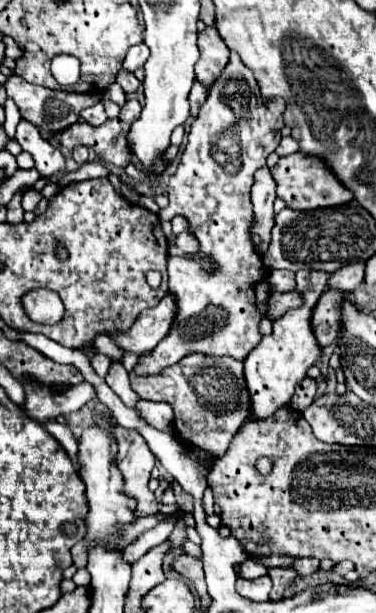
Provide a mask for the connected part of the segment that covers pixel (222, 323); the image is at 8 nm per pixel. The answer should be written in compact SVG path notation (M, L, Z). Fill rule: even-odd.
M231 53L229 65L209 89L207 101L191 125L189 143L181 153L177 171L171 175L169 181L169 205L159 211L161 221L165 221L165 217L185 215L185 219L189 221L189 231L199 241L199 251L193 255L193 259L169 257L169 293L175 299L175 323L149 355L139 357L133 369L135 375L159 375L159 371L171 367L189 353L203 353L211 357L229 355L243 361L251 353L251 349L259 345L263 337L259 331L259 323L263 317L267 317L267 299L271 295L271 285L267 281L269 271L263 265L261 255L255 255L255 247L251 243L251 227L255 221L255 213L251 207L249 191L253 187L253 173L265 165L269 153L273 153L281 141L279 131L283 129L283 111L283 99L261 97L253 73L241 63L237 53ZM221 159L239 161L237 171L231 173L223 163L219 163Z

